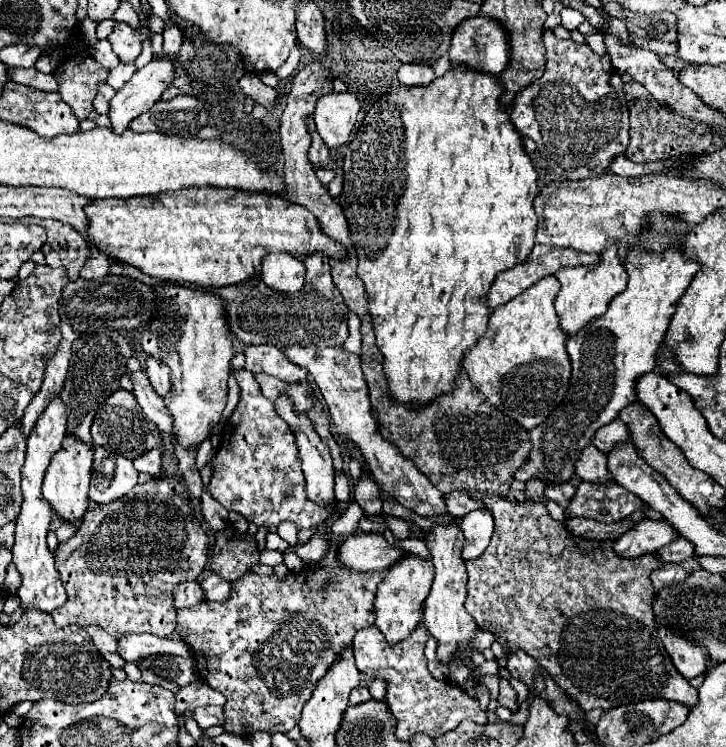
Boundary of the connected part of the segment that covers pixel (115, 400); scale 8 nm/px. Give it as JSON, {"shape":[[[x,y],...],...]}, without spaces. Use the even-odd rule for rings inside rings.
{"shape":[[[119,389],[115,391],[105,405],[97,411],[93,425],[91,425],[91,435],[93,435],[93,443],[101,445],[105,449],[111,449],[111,453],[119,453],[127,459],[137,459],[143,453],[147,453],[153,447],[161,447],[161,437],[157,427],[145,419],[141,407],[137,405],[135,397],[131,391]]]}

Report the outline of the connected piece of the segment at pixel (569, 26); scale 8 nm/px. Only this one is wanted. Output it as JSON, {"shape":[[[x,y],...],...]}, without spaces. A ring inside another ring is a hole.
{"shape":[[[565,7],[565,9],[561,11],[561,19],[563,19],[561,25],[563,25],[567,31],[575,31],[581,23],[587,21],[577,9],[571,9],[571,7]]]}

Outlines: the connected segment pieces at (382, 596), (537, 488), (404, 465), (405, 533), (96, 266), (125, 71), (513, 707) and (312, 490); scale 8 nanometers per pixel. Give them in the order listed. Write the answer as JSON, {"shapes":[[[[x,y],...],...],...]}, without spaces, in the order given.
{"shapes":[[[[407,555],[401,561],[397,561],[381,581],[375,597],[375,625],[385,635],[387,645],[395,645],[403,641],[421,621],[421,607],[429,593],[431,581],[433,581],[433,565],[431,561],[425,561],[417,555]]],[[[533,479],[533,481],[529,481],[529,483],[525,485],[525,497],[527,497],[529,501],[541,503],[541,505],[547,503],[547,499],[543,499],[543,491],[545,491],[545,485],[543,485],[541,481],[537,481],[537,479]]],[[[291,347],[291,349],[283,349],[283,353],[287,353],[287,359],[291,363],[301,365],[309,373],[309,377],[317,383],[317,387],[323,395],[323,401],[329,407],[337,433],[345,435],[355,445],[359,445],[375,481],[381,485],[383,491],[387,491],[395,501],[399,501],[403,507],[411,509],[413,513],[417,513],[421,517],[439,517],[439,515],[447,513],[445,497],[431,485],[431,481],[427,481],[427,477],[423,477],[423,473],[419,473],[419,469],[415,469],[415,465],[411,461],[401,457],[401,453],[399,453],[399,449],[395,449],[395,445],[387,443],[379,435],[377,423],[371,417],[367,381],[361,373],[357,355],[345,351],[343,347],[325,347],[325,349]]],[[[383,515],[387,521],[387,529],[397,537],[397,539],[407,539],[409,537],[409,523],[405,519],[397,519],[391,515]]],[[[93,253],[93,255],[85,261],[83,269],[79,271],[79,275],[81,275],[83,279],[101,279],[101,277],[105,277],[107,273],[109,273],[109,259],[107,259],[103,253]]],[[[119,63],[115,69],[111,69],[111,71],[109,71],[107,83],[117,91],[117,89],[121,89],[121,87],[123,87],[123,83],[125,83],[127,79],[131,79],[131,75],[133,75],[133,65],[131,65],[131,63],[129,63],[129,65]]],[[[501,679],[501,695],[499,695],[499,705],[507,707],[511,713],[515,713],[519,709],[517,705],[517,693],[511,687],[511,683],[507,679]]],[[[279,397],[279,401],[275,401],[275,411],[291,427],[291,431],[295,435],[295,445],[299,449],[299,459],[301,459],[301,469],[305,473],[305,483],[307,483],[305,489],[307,489],[309,499],[315,501],[317,505],[331,505],[335,499],[335,493],[333,493],[333,461],[331,461],[327,445],[323,445],[323,441],[315,433],[309,417],[305,413],[295,411],[293,401],[289,397]]]]}

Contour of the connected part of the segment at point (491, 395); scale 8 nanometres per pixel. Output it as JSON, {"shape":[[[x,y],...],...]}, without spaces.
{"shape":[[[545,277],[543,281],[535,283],[531,289],[523,291],[519,297],[493,309],[485,337],[481,337],[477,345],[465,353],[463,359],[463,367],[471,383],[491,401],[491,405],[495,405],[505,415],[515,419],[527,431],[537,427],[541,421],[545,421],[547,415],[561,403],[571,379],[571,363],[565,349],[567,335],[561,331],[559,317],[553,309],[557,291],[559,291],[559,281],[555,277]]]}

